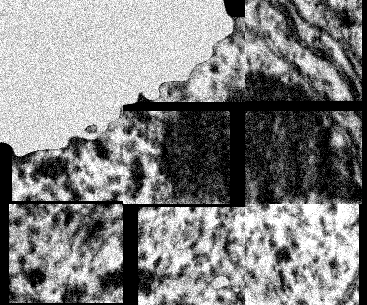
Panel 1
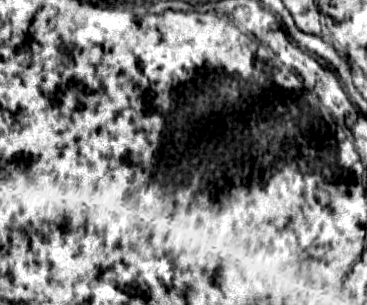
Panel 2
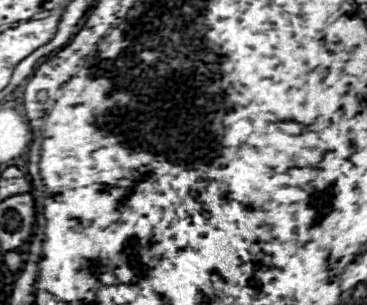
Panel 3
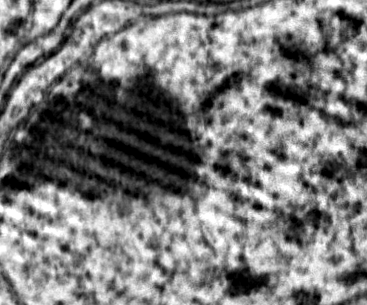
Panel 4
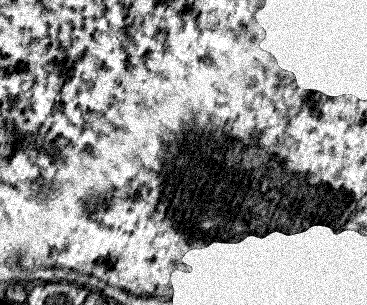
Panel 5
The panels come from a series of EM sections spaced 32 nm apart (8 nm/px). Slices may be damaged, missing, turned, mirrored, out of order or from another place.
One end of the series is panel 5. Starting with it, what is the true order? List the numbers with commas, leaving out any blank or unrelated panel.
5, 1, 4, 3, 2

